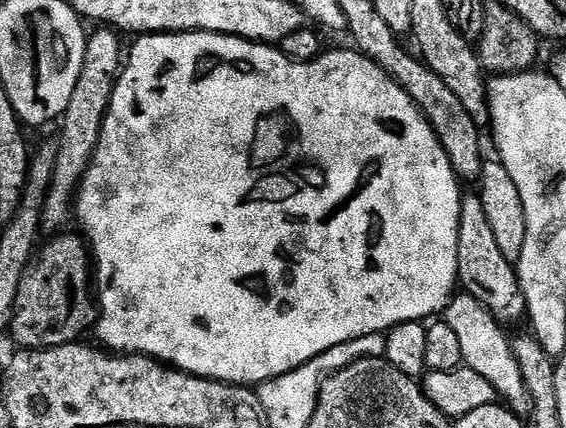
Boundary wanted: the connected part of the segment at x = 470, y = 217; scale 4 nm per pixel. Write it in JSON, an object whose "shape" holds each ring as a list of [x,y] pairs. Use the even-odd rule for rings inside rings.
{"shape":[[[463,194],[462,208],[460,209],[460,233],[458,234],[458,281],[465,294],[476,297],[480,305],[484,305],[492,312],[494,318],[503,325],[518,323],[527,318],[524,293],[520,289],[520,281],[515,264],[504,253],[500,253],[500,245],[492,233],[492,225],[484,213],[481,194]]]}

